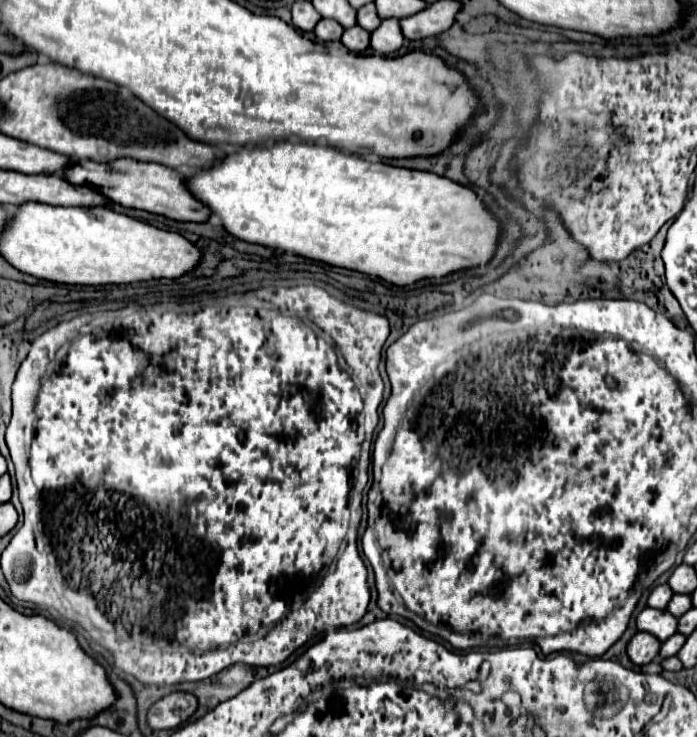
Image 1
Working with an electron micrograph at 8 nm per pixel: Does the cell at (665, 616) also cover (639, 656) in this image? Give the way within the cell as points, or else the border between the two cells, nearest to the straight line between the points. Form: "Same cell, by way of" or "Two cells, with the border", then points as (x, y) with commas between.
Two cells, with the border (638, 631), (644, 631), (650, 633), (651, 635), (654, 635), (655, 637), (657, 637), (657, 639), (659, 639), (661, 643)

